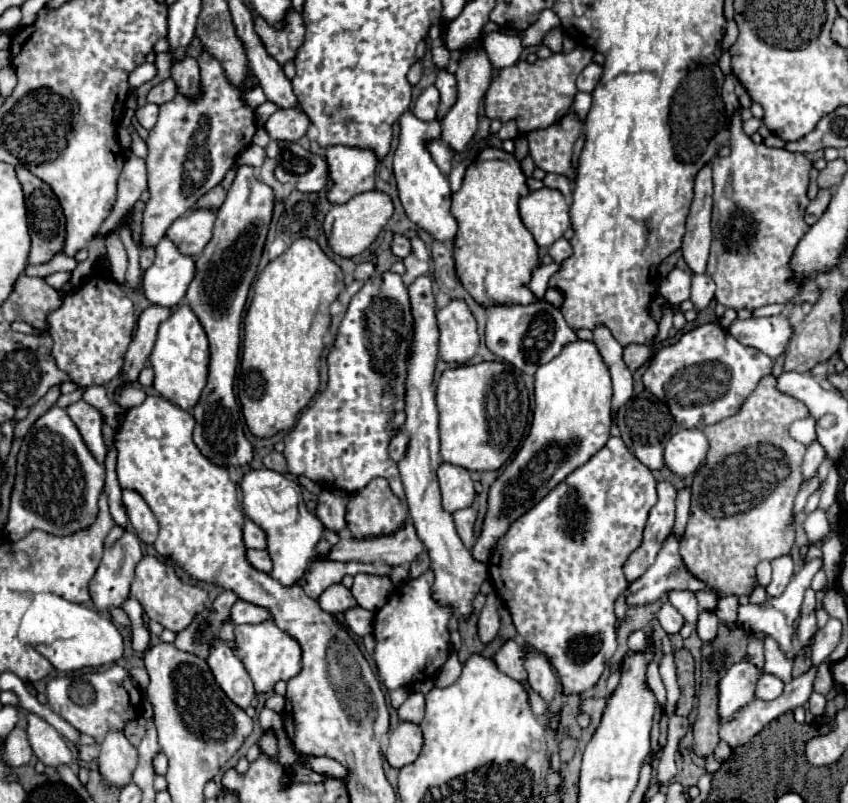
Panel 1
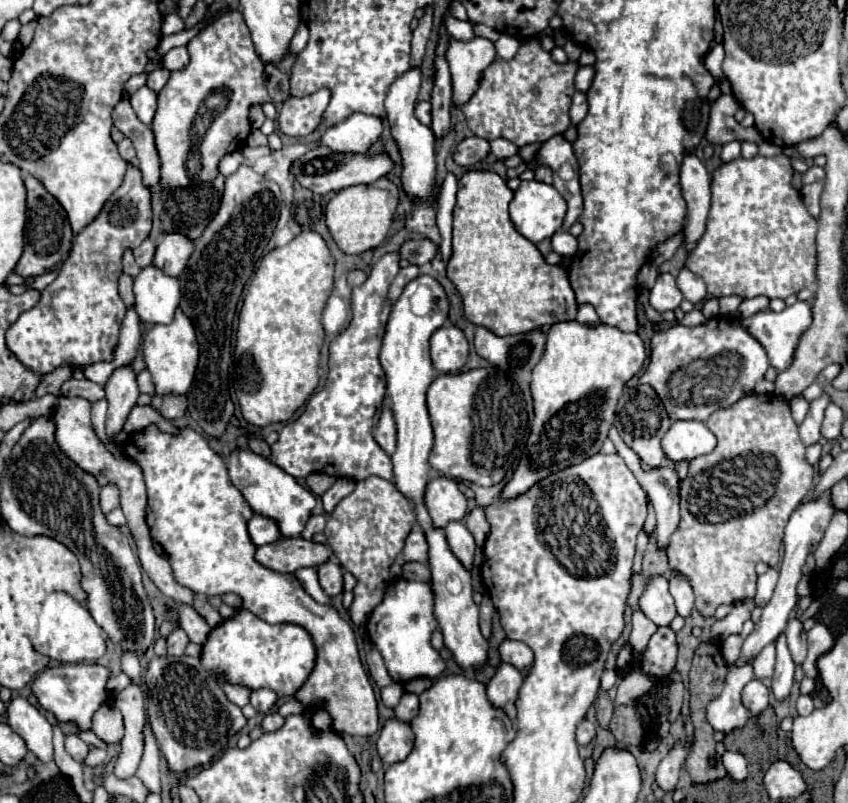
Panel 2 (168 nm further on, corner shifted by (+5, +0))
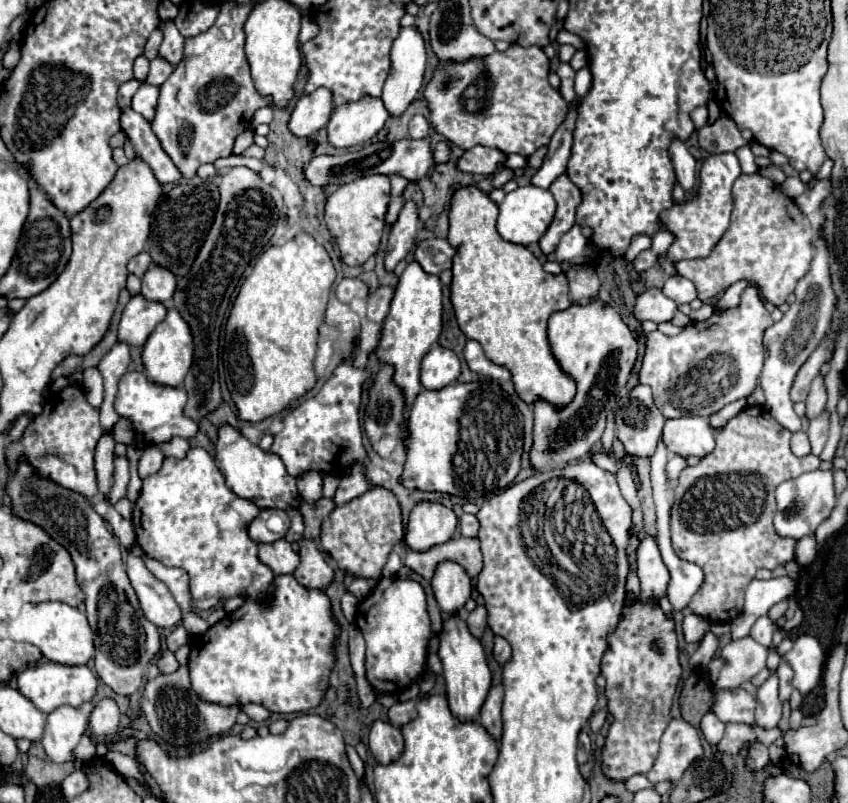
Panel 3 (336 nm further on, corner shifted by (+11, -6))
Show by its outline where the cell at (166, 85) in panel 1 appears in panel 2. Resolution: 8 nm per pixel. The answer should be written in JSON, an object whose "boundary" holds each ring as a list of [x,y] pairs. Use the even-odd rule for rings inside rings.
{"boundary":[[[154,69],[150,75],[148,75],[148,87],[154,91],[154,93],[160,93],[160,89],[166,85],[170,77],[170,71],[168,69]]]}

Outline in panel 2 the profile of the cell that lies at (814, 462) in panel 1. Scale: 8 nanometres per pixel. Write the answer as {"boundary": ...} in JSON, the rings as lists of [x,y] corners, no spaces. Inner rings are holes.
{"boundary":[[[822,395],[820,399],[814,399],[810,403],[810,411],[808,417],[804,419],[804,423],[800,425],[800,439],[806,447],[814,445],[820,441],[820,425],[822,425],[822,417],[824,417],[824,409],[830,403],[828,395]]]}

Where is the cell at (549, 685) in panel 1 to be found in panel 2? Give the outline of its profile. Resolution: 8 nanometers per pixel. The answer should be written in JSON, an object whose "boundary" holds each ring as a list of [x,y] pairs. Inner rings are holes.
{"boundary":[[[506,639],[500,645],[500,657],[504,663],[514,665],[522,675],[526,675],[526,671],[530,671],[534,663],[534,653],[530,651],[530,647],[526,647],[526,643],[522,641],[512,641],[512,639]]]}

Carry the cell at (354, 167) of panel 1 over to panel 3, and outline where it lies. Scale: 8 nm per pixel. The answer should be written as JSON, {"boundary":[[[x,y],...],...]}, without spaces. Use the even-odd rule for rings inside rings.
{"boundary":[[[360,97],[360,101],[344,103],[344,105],[334,109],[334,113],[330,117],[330,123],[326,127],[330,145],[334,145],[334,147],[350,147],[350,145],[356,145],[356,143],[364,143],[364,141],[372,139],[384,127],[388,117],[390,117],[390,113],[384,107],[380,97]]]}

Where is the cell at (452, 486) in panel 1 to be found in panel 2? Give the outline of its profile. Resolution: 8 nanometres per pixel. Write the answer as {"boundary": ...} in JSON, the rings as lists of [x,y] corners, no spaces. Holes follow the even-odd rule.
{"boundary":[[[438,475],[426,487],[426,507],[436,527],[446,527],[446,523],[464,519],[468,501],[458,489],[456,479]]]}

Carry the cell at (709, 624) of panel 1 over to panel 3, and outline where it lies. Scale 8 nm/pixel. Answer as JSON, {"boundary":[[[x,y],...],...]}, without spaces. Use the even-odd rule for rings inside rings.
{"boundary":[[[688,615],[688,617],[684,617],[682,631],[684,631],[686,643],[700,643],[704,639],[704,635],[710,631],[710,621],[700,615]]]}

